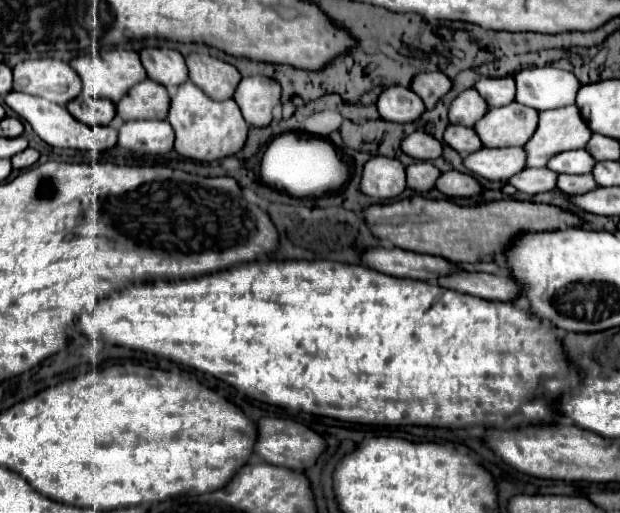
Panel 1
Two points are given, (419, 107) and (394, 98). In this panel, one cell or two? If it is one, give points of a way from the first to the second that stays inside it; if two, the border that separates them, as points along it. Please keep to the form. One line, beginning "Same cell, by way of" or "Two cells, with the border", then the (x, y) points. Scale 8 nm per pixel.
Same cell, by way of (403, 109)

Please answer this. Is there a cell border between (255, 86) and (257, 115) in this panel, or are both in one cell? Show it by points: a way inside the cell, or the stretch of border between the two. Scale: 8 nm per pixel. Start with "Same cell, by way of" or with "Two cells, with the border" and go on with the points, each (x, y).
Same cell, by way of (248, 109)

